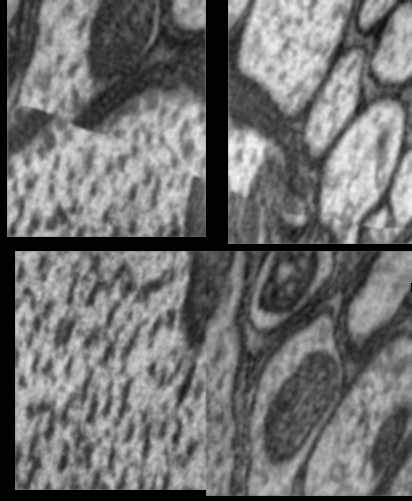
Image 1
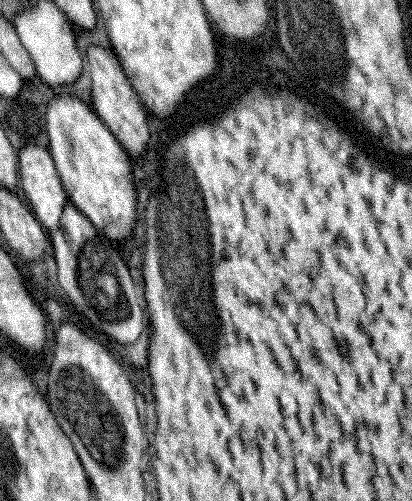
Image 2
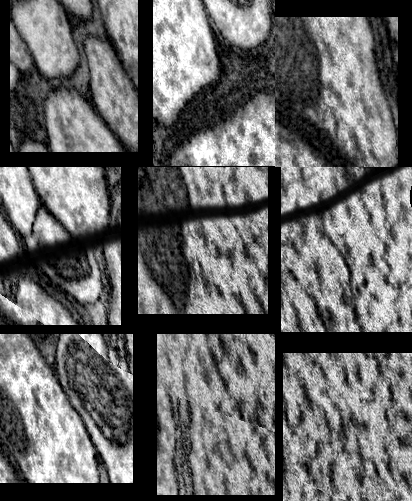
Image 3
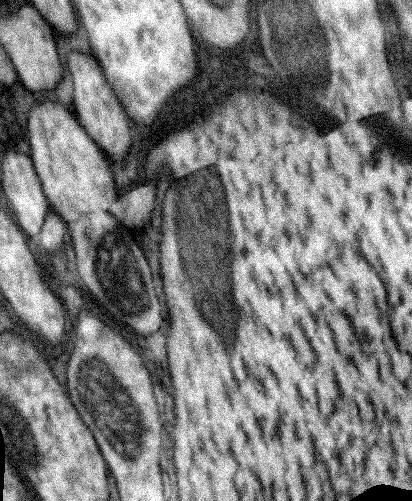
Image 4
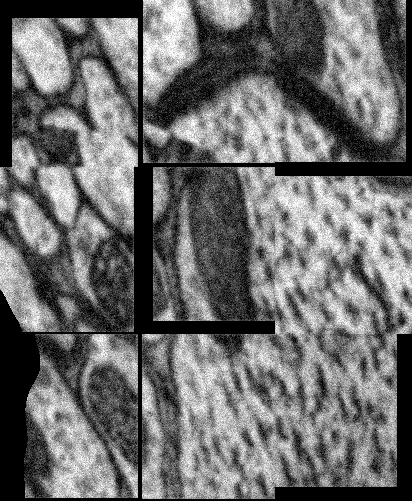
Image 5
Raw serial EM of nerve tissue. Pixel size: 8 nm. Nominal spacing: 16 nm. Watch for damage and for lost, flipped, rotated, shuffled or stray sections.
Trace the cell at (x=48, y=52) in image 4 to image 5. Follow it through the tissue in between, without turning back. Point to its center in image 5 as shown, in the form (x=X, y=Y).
(x=41, y=47)

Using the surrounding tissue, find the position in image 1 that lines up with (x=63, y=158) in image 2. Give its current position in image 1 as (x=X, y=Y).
(x=389, y=157)

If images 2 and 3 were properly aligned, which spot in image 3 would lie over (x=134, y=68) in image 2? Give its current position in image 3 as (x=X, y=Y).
(x=131, y=61)

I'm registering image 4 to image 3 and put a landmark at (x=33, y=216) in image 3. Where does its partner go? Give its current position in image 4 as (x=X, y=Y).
(x=41, y=220)

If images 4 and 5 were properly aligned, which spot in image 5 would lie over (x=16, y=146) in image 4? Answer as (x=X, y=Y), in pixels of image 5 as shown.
(x=64, y=158)

